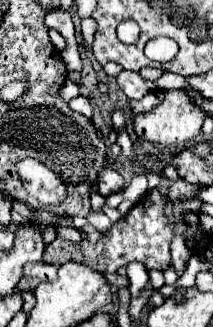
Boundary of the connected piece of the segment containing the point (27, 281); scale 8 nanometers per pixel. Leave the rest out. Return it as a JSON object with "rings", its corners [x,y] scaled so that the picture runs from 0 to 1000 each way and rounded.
{"rings":[[[127,804],[108,823],[108,847],[80,865],[80,890],[164,890],[164,878],[202,859],[249,859],[268,853],[268,817],[230,804]]]}

